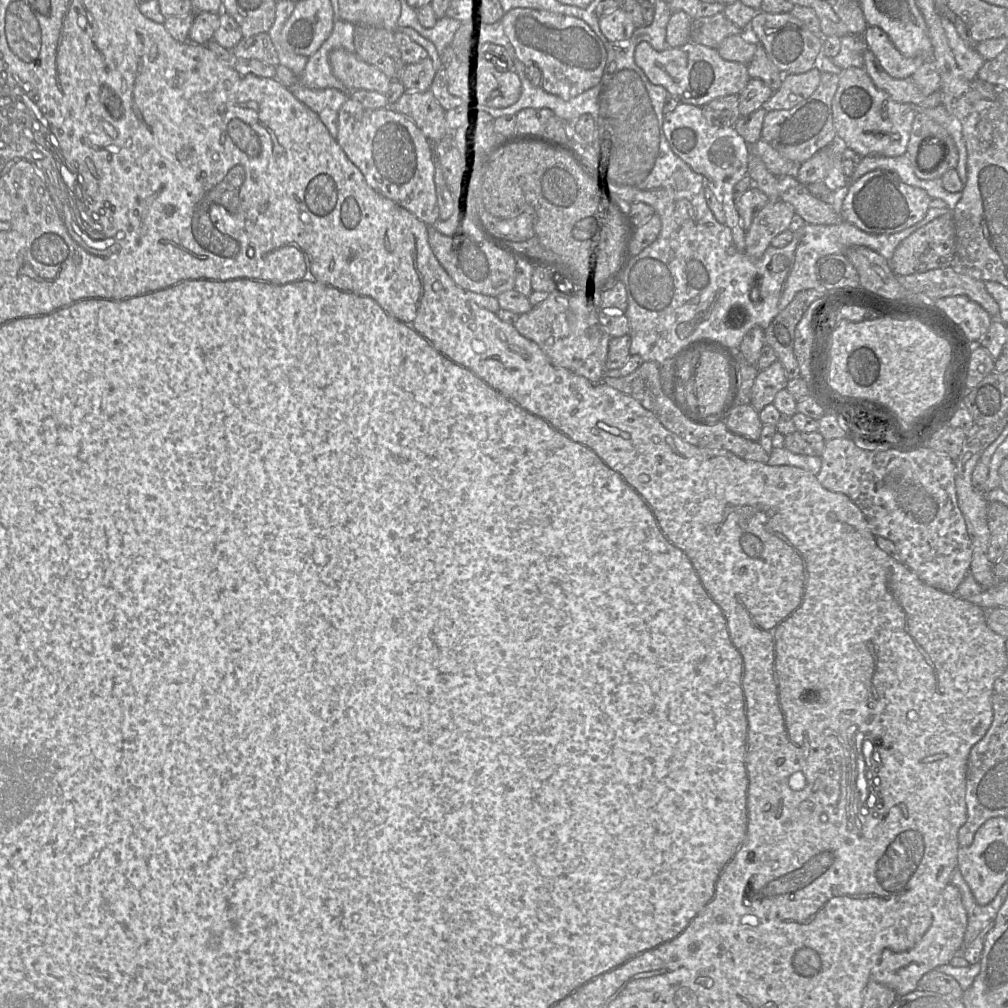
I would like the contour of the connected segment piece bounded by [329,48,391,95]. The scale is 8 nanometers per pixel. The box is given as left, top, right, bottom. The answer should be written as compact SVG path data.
M337 48L330 52L329 62L334 76L349 91L377 91L385 95L391 80L374 65L364 62L355 52Z

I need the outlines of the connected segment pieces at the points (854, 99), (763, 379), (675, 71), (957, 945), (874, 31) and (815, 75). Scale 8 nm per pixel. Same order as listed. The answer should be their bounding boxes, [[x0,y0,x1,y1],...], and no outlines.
[[832,68,919,157],[750,360,788,412],[635,41,750,107],[871,883,968,996],[864,26,927,78],[763,66,821,112]]

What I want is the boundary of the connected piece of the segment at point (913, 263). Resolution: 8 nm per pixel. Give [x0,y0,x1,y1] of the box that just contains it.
[889,212,956,276]

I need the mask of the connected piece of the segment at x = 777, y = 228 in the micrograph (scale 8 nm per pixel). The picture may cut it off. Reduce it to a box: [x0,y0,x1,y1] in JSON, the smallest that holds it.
[745,200,795,259]

